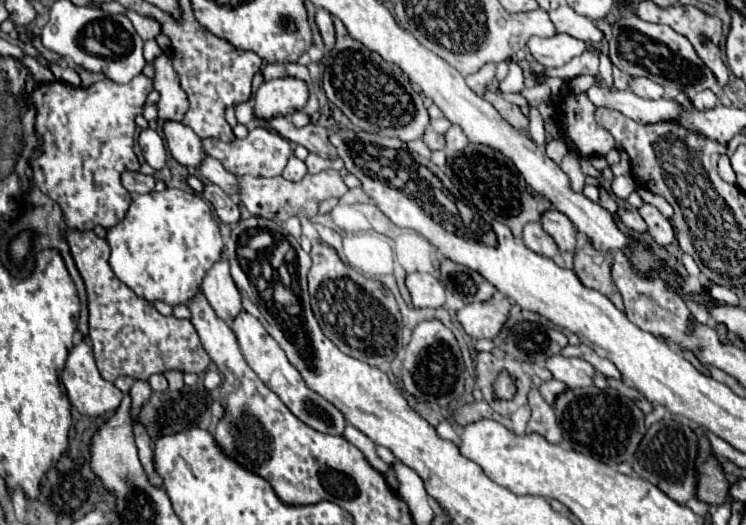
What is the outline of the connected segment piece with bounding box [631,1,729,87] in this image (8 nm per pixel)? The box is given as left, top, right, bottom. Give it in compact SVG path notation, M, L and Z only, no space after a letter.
M641 1L641 3L635 3L631 5L633 11L645 19L645 21L651 21L651 23L667 23L673 31L681 33L683 37L689 39L689 43L693 45L695 53L699 55L699 59L703 59L703 63L711 69L711 73L715 75L717 79L717 85L723 87L727 83L727 77L729 77L729 71L725 67L725 63L721 61L721 51L719 51L719 39L721 39L721 21L713 15L707 15L703 11L699 11L697 7L693 5L685 5L685 7L657 7L655 3L651 1Z

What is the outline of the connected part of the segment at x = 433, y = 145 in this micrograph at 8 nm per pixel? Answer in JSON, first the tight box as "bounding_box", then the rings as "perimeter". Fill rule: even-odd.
{"bounding_box":[423,129,445,151],"perimeter":[[[427,129],[427,131],[425,131],[425,135],[423,135],[423,143],[425,143],[431,151],[437,151],[437,149],[443,149],[443,147],[445,147],[445,139],[443,139],[443,135],[435,133],[433,129]]]}

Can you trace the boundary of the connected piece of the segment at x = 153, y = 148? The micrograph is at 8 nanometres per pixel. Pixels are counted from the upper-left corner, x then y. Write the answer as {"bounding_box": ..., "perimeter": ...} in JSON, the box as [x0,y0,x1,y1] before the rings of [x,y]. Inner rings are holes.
{"bounding_box":[137,129,167,171],"perimeter":[[[145,129],[145,131],[141,131],[137,141],[139,141],[139,147],[143,151],[145,161],[155,171],[159,171],[167,161],[167,151],[165,151],[165,145],[163,145],[163,139],[159,137],[159,133],[153,129]]]}

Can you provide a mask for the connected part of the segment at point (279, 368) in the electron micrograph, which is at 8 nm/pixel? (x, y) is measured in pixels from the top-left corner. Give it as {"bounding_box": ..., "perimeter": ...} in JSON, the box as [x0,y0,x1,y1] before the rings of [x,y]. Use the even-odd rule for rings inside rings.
{"bounding_box":[231,313,345,435],"perimeter":[[[241,313],[233,323],[231,323],[231,329],[233,333],[237,335],[237,341],[241,345],[241,351],[243,351],[243,357],[245,361],[249,363],[249,367],[259,375],[259,379],[273,391],[279,395],[279,399],[289,407],[289,411],[303,423],[307,423],[311,429],[319,431],[319,433],[325,433],[325,435],[343,435],[343,429],[345,429],[345,417],[343,413],[327,403],[327,399],[323,399],[321,395],[317,395],[315,391],[311,391],[299,371],[287,361],[283,349],[275,343],[275,339],[263,329],[263,325],[251,317],[249,313]]]}

